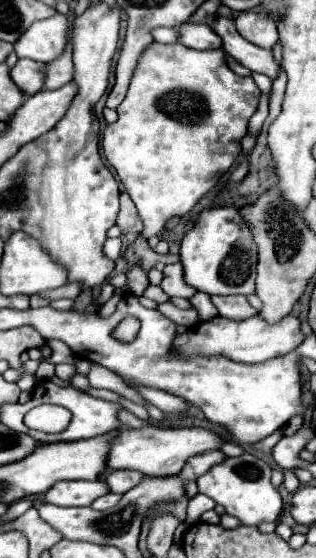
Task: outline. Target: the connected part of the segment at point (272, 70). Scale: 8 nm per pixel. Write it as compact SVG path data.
M210 16L206 20L206 24L210 24L216 30L216 34L224 42L224 50L232 58L236 58L242 66L250 68L252 72L262 72L270 80L274 80L280 74L280 64L274 60L272 52L264 50L264 48L258 48L258 46L250 44L248 40L244 40L238 34L238 30L236 30L236 26L234 26L234 22L230 18Z

